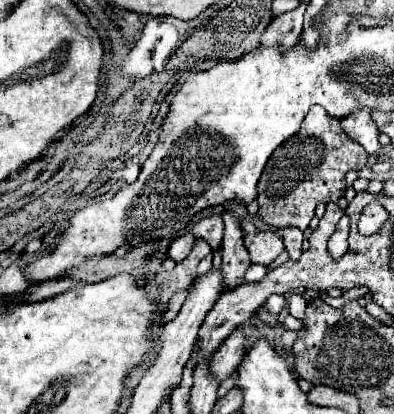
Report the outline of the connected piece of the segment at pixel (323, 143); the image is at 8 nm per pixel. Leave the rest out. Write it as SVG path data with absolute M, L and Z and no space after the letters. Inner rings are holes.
M313 106L301 124L301 130L271 154L261 174L257 184L259 218L273 228L295 226L307 230L315 216L315 206L319 202L339 202L347 190L345 174L349 170L361 170L365 164L367 152L363 146L345 134L337 118L325 114L321 106Z

